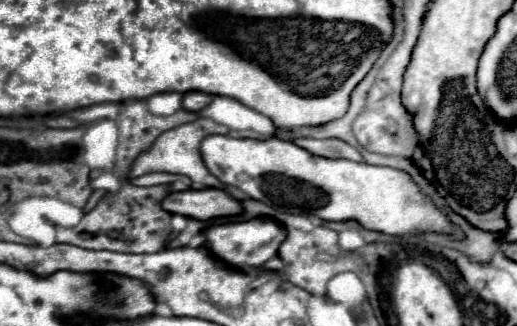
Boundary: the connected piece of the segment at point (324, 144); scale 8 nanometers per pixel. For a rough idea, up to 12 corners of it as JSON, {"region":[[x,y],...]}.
{"region":[[296,139],[318,157],[364,161],[356,147],[340,139]]}

